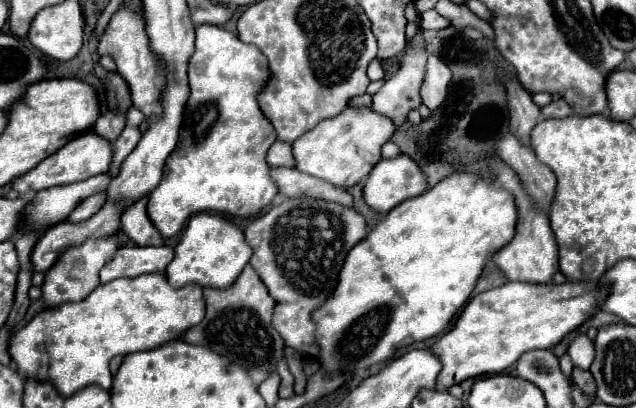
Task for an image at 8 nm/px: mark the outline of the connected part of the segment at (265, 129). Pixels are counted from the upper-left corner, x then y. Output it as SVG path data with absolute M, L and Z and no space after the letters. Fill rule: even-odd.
M218 26L196 30L196 50L188 64L190 98L178 146L168 156L164 176L148 200L148 216L164 238L180 232L196 212L214 210L250 218L272 204L278 188L270 176L266 152L276 142L276 132L256 102L268 76L268 60L260 48L244 44L234 32Z

